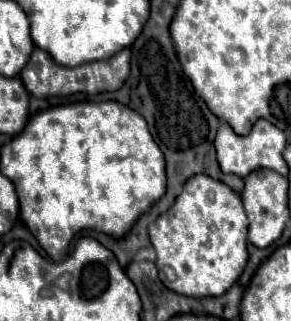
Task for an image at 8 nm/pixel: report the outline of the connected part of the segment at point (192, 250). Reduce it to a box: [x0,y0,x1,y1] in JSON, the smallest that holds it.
[148,174,248,296]

